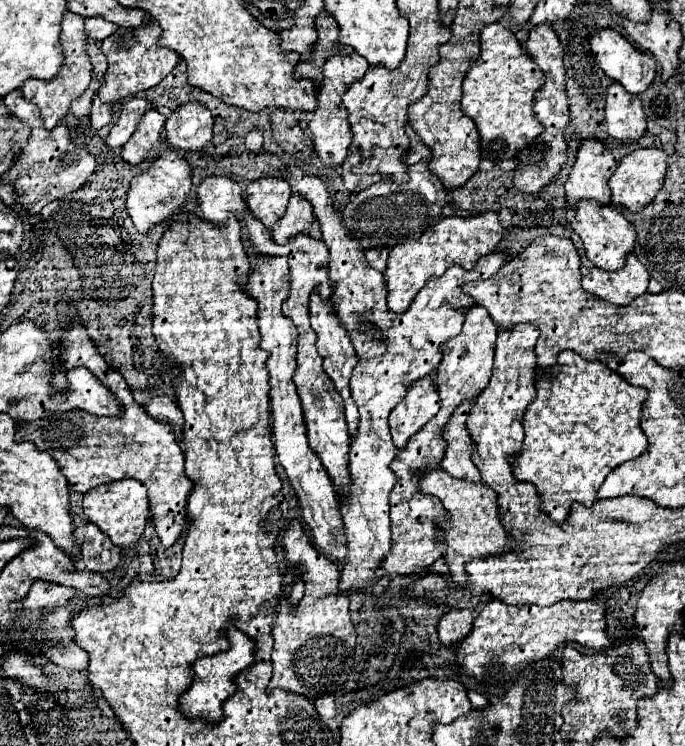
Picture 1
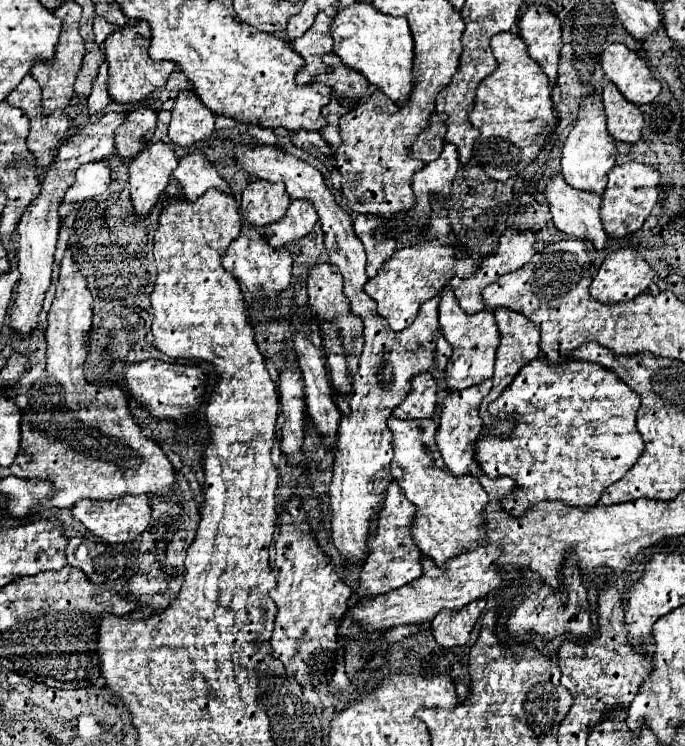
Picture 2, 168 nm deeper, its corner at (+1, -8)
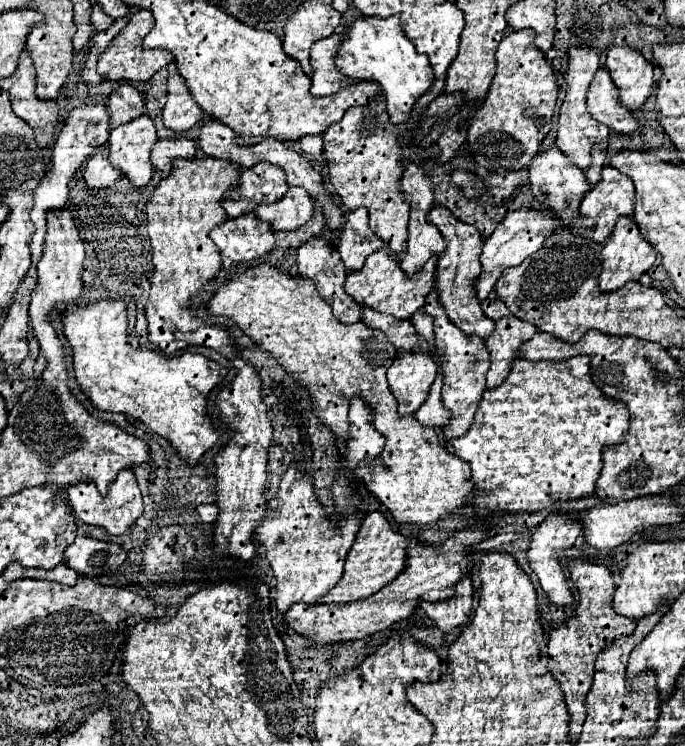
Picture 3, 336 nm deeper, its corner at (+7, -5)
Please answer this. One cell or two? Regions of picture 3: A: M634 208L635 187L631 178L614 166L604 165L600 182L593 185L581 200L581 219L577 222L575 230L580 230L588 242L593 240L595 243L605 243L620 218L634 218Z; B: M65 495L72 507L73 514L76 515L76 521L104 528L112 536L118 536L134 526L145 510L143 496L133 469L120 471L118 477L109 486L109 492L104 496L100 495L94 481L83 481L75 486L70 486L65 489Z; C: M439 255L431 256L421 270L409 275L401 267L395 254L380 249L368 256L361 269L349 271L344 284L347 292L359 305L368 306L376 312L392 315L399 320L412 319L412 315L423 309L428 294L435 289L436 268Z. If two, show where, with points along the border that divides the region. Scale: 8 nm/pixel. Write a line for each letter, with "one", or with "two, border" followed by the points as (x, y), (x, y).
A: one
B: one
C: one

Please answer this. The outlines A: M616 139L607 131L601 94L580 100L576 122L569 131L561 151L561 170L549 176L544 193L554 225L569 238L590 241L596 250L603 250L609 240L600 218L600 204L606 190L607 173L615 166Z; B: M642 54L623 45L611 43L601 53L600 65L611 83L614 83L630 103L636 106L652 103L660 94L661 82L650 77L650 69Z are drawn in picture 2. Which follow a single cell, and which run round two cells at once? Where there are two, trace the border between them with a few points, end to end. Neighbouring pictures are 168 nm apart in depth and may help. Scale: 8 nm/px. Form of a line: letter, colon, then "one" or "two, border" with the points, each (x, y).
A: two, border (561, 170), (561, 175), (571, 186), (600, 196)
B: one

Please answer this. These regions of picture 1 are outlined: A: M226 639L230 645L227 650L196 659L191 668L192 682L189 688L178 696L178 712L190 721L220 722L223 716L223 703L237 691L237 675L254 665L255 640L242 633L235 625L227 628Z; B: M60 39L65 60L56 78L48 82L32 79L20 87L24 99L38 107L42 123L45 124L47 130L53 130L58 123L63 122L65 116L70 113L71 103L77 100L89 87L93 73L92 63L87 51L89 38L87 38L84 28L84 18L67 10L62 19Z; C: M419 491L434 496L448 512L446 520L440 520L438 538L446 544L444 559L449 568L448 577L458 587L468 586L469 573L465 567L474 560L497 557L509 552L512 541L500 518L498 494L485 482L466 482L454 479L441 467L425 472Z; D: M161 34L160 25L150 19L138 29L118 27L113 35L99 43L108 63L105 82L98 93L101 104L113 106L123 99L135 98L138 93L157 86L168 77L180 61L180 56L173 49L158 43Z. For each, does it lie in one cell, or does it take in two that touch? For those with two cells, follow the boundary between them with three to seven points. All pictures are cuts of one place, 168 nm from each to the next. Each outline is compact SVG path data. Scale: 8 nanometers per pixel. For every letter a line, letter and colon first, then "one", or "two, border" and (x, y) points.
A: one
B: one
C: one
D: one

